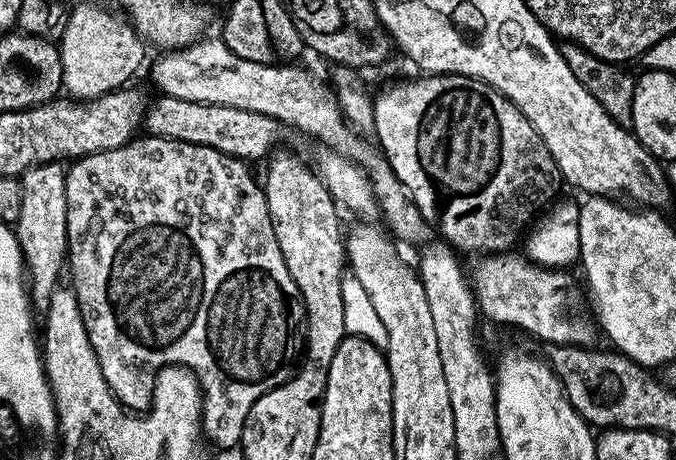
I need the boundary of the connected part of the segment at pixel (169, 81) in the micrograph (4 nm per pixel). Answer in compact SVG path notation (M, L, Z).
M201 38L189 48L165 51L152 68L152 80L166 96L182 98L186 102L202 102L218 106L234 106L254 114L266 114L279 120L281 125L297 128L313 136L325 148L332 148L357 162L363 161L365 142L352 132L340 112L336 93L327 83L319 84L300 66L280 66L275 63L246 62L238 58L224 44L223 39Z

